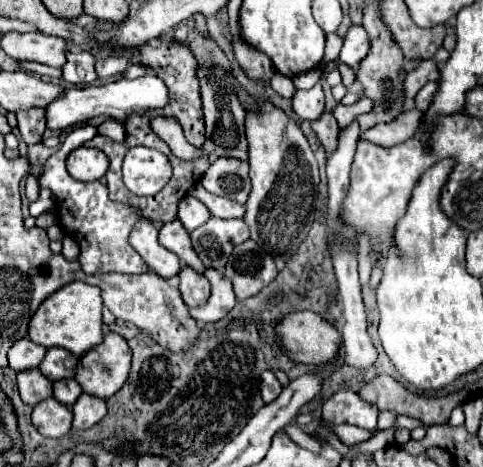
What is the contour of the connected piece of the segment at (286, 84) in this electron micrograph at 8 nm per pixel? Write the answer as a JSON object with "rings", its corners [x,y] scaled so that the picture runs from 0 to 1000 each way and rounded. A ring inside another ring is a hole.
{"rings":[[[569,152],[569,161],[561,165],[561,186],[565,186],[582,208],[594,208],[594,212],[602,212],[607,199],[611,199],[607,173],[602,173],[598,165],[582,165],[573,152]]]}

